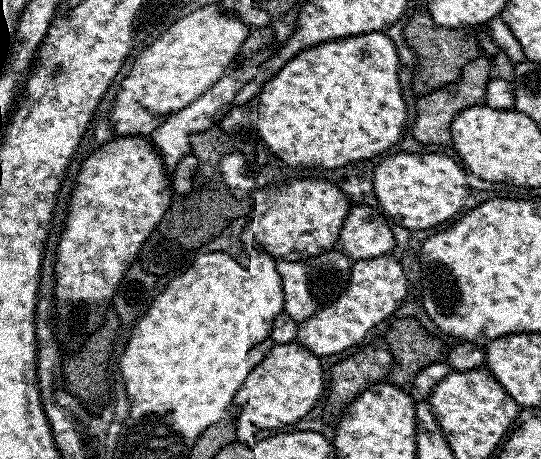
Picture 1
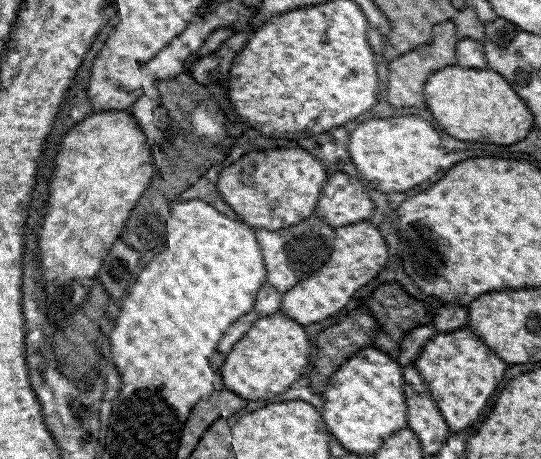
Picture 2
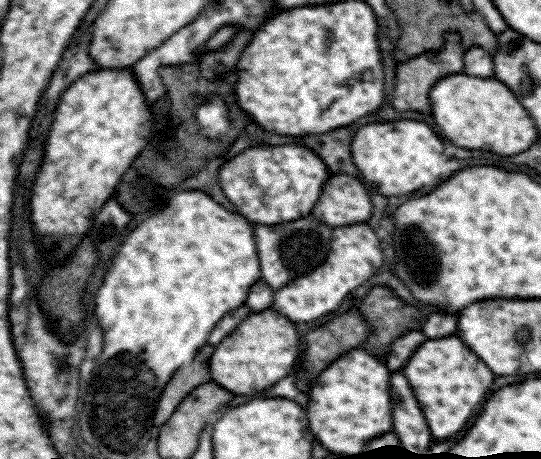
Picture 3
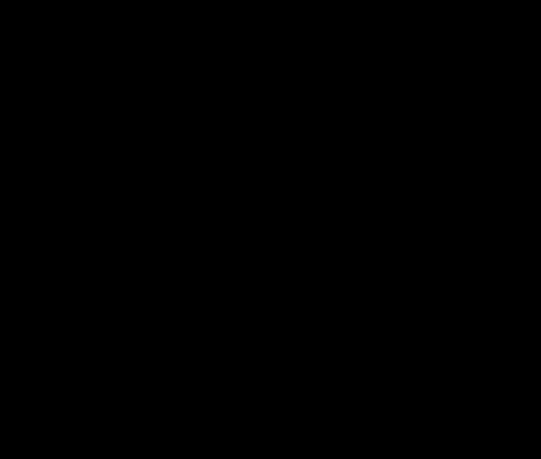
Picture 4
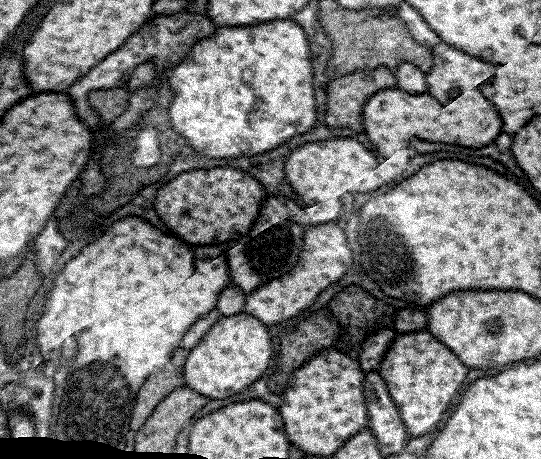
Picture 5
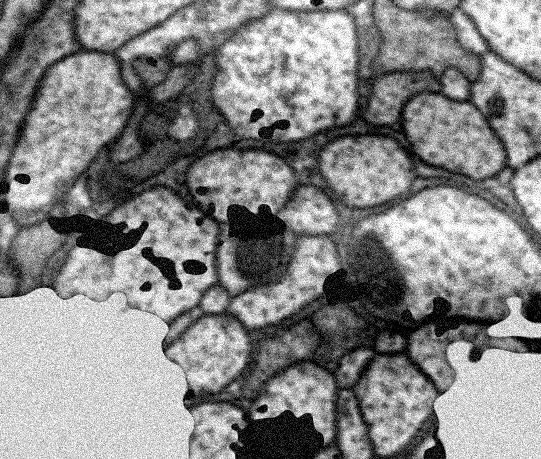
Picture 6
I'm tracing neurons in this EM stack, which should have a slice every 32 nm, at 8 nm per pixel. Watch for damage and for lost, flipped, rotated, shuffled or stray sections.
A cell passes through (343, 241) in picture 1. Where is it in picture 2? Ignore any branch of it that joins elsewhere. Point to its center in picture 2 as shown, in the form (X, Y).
(345, 203)

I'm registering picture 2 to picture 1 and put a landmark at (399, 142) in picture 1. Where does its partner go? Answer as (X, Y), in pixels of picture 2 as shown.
(371, 106)

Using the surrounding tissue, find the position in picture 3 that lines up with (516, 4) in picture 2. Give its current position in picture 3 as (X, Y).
(525, 14)

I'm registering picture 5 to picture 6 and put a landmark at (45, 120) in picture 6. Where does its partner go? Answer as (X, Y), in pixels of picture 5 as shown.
(10, 164)

